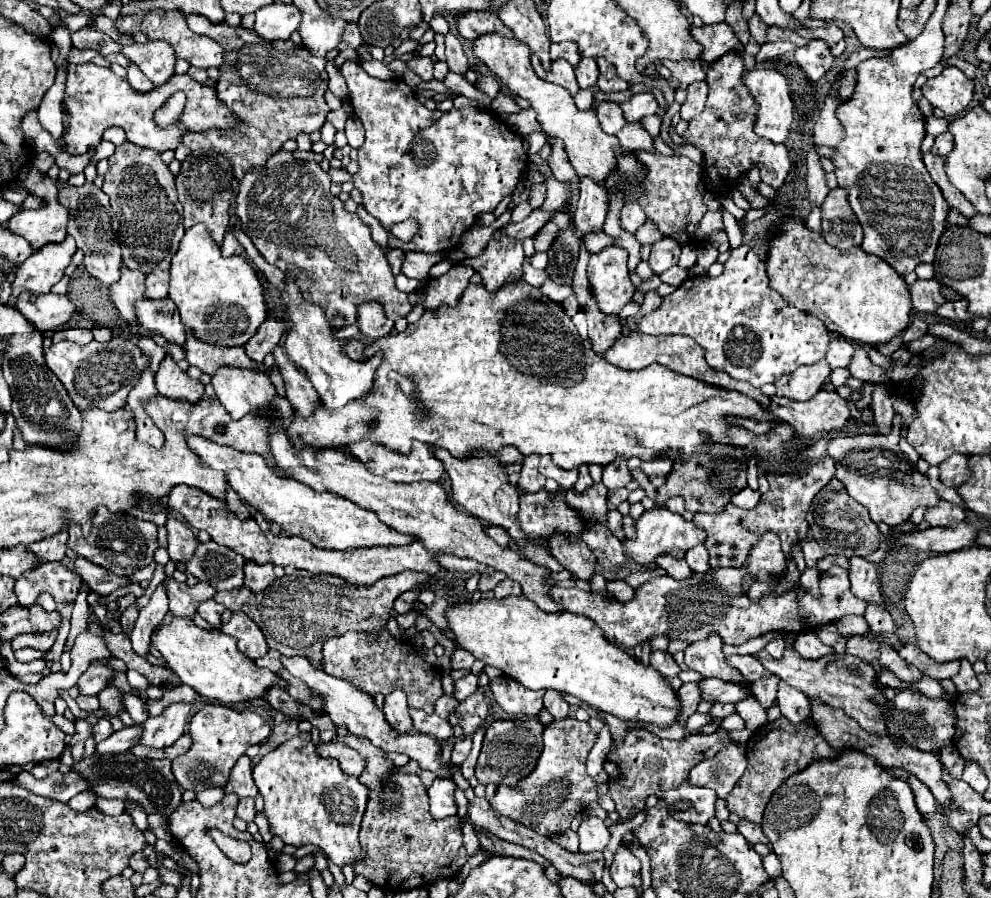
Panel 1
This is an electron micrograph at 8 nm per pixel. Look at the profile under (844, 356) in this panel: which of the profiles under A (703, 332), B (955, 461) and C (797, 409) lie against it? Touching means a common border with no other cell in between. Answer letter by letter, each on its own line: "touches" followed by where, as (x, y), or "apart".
A: touches (827, 347)
B: apart
C: apart

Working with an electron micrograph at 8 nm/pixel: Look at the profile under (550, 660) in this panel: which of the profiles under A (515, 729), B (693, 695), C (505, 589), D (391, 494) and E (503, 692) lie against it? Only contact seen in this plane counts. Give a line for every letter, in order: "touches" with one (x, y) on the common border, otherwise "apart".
A: apart
B: touches (679, 706)
C: touches (507, 597)
D: touches (538, 606)
E: touches (522, 683)

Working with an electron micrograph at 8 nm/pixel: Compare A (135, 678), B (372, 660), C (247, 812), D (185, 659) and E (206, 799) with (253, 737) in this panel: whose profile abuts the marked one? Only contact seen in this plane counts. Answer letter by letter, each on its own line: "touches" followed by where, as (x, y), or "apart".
A: apart
B: apart
C: apart
D: touches (222, 704)
E: touches (210, 787)

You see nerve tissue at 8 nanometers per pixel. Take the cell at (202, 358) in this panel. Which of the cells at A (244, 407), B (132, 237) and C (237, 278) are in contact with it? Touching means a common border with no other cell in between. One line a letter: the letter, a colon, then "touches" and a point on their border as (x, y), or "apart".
A: touches (239, 367)
B: apart
C: touches (211, 343)

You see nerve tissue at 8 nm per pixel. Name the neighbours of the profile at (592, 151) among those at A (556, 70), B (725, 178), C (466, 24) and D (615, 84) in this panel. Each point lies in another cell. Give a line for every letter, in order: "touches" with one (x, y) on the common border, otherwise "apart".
A: touches (548, 81)
B: apart
C: touches (496, 33)
D: apart

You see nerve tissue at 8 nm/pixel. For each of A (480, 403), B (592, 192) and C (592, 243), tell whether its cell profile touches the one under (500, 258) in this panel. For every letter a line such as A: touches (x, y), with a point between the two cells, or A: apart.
A: touches (500, 288)
B: apart
C: apart

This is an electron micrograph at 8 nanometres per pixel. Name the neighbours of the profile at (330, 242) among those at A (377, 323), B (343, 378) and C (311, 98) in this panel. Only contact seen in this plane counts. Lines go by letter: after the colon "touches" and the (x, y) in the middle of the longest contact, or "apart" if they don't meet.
A: touches (378, 303)
B: touches (312, 302)
C: touches (262, 166)

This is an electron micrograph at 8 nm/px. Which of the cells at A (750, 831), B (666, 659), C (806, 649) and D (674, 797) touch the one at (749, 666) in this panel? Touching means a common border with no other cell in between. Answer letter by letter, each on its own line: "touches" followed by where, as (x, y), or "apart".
A: apart
B: apart
C: apart
D: apart

